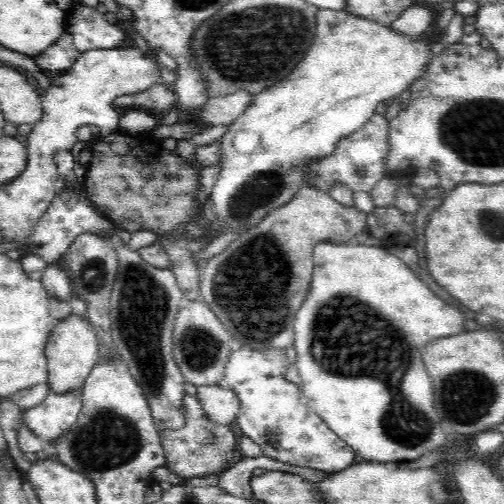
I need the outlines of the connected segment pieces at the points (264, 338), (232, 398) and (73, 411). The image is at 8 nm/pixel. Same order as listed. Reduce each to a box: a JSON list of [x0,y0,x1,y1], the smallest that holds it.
[[198,186,367,348],[197,384,240,427],[23,390,82,443]]

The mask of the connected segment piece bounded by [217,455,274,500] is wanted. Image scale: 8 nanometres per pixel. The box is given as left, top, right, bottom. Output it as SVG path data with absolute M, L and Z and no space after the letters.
M260 455L256 458L239 456L234 464L218 476L217 485L238 498L252 500L254 499L251 490L252 472L256 468L272 467L273 463L274 460L266 455Z

